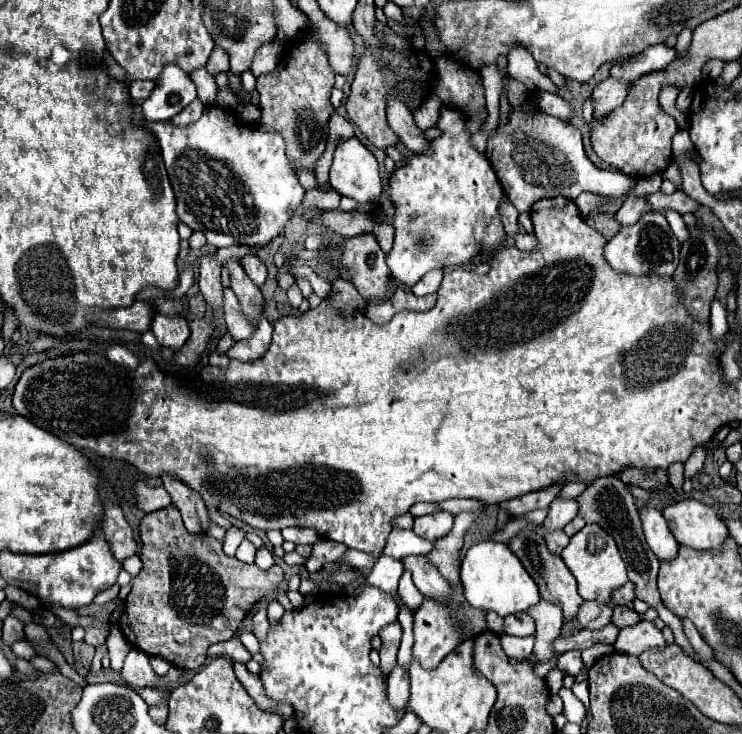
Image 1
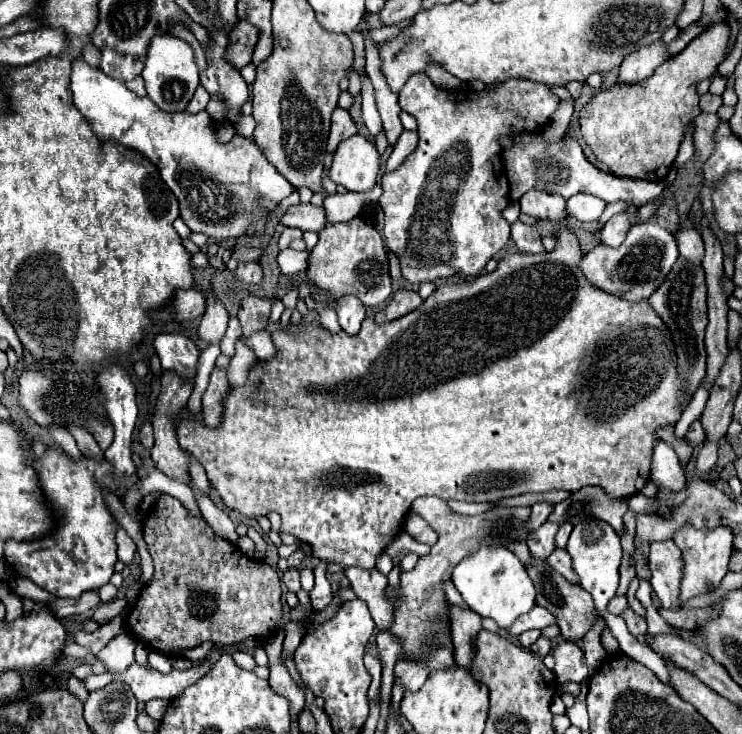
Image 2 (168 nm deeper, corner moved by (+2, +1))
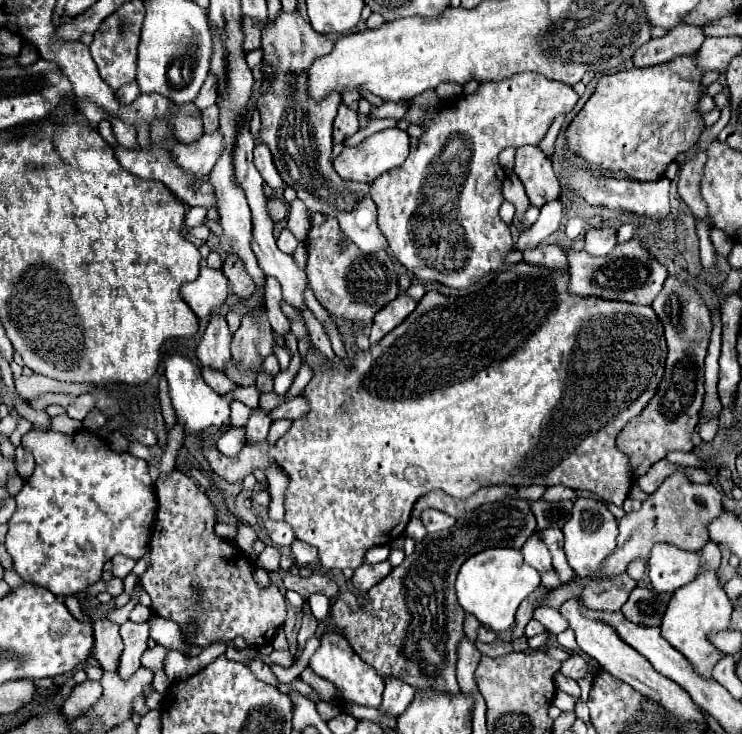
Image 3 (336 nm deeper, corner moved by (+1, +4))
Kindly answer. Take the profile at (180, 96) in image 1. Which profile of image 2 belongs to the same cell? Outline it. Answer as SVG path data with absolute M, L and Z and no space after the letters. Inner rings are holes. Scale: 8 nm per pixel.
M157 35L153 37L149 51L147 51L147 61L145 61L145 69L141 73L141 77L145 79L145 89L147 89L147 97L163 111L167 113L179 113L187 107L187 103L191 101L197 85L199 85L199 71L195 65L195 57L193 57L193 49L173 37L173 35Z

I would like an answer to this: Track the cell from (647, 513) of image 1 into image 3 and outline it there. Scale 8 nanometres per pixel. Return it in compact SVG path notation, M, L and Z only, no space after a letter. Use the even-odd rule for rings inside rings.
M708 542L700 552L686 552L672 544L656 544L648 560L648 574L656 592L674 592L692 582L704 566L718 570L720 558L720 550L714 542Z

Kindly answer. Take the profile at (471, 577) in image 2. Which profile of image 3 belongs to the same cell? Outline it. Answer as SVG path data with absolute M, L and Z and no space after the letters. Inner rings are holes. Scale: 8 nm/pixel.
M488 548L474 554L460 566L456 578L456 596L464 612L476 616L482 626L488 626L494 632L504 632L512 628L520 602L528 598L538 586L540 574L524 564L520 550Z

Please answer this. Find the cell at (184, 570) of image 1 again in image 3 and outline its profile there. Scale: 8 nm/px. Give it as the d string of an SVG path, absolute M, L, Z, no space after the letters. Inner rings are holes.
M174 470L172 474L158 476L156 498L158 498L158 514L150 538L150 566L140 576L142 588L152 598L152 612L156 616L178 622L178 626L184 626L190 618L198 620L198 630L194 634L196 646L208 646L212 642L230 642L236 636L242 636L254 648L272 642L276 630L286 620L286 598L274 584L270 584L266 590L260 590L254 580L254 566L246 560L246 556L240 554L240 550L234 544L214 534L216 512L208 496L192 482L192 478L188 478L180 470ZM194 586L200 588L200 596L196 598L194 598ZM212 594L216 600L212 600ZM204 600L206 602L210 600L210 608L206 610L202 608Z

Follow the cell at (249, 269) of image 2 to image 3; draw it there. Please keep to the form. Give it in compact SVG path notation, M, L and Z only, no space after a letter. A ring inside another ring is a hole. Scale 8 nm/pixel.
M228 256L224 260L224 266L222 266L224 274L228 276L230 280L230 286L234 290L236 296L240 298L250 298L252 292L254 292L254 282L252 278L246 274L244 270L244 264L240 264L240 258L238 256Z

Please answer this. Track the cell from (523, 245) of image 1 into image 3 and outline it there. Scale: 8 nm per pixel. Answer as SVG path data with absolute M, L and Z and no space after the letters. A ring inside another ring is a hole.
M638 240L618 244L608 256L600 258L586 254L584 250L570 252L568 262L570 262L568 292L574 296L594 296L594 298L622 300L632 304L652 304L668 276L666 268L660 262L656 262Z

